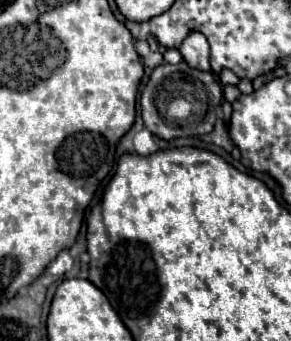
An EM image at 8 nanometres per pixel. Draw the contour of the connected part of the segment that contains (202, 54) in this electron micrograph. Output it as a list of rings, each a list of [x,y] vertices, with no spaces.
[[[192,31],[180,45],[180,53],[184,61],[196,69],[210,71],[210,47],[202,33]]]

